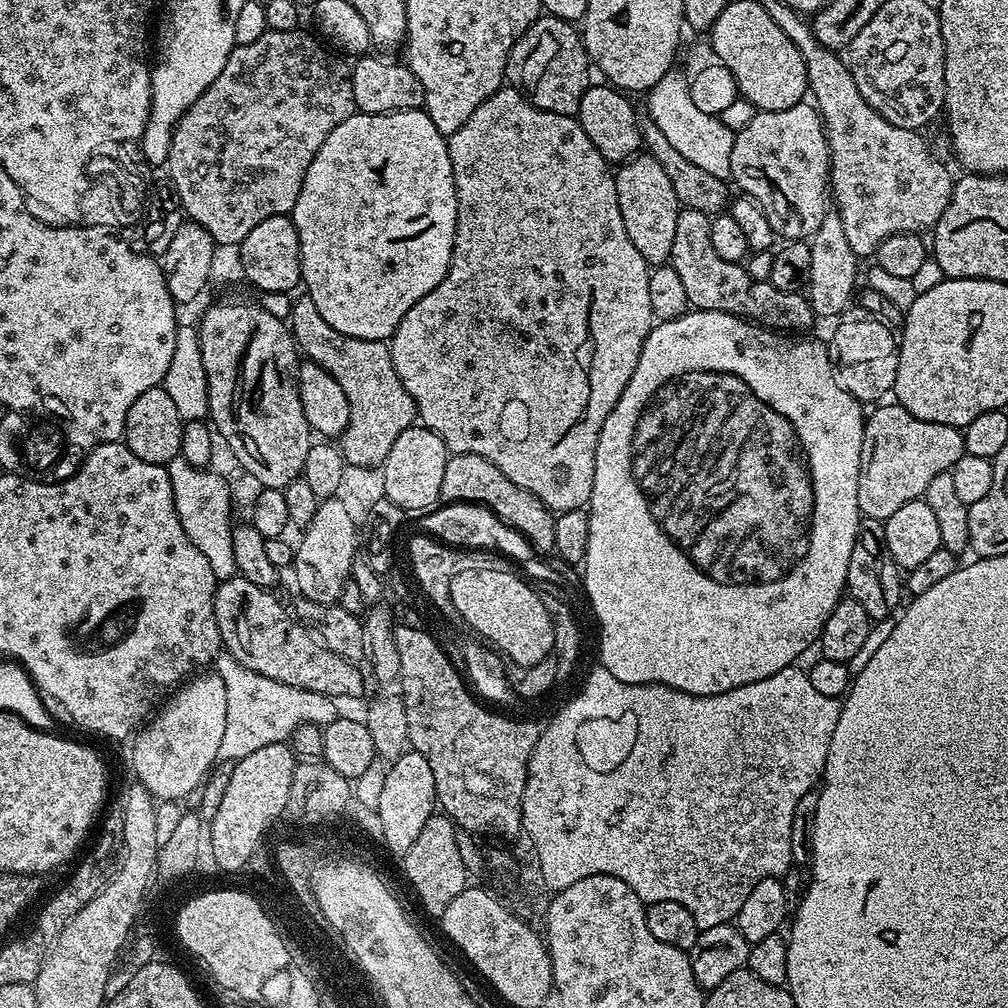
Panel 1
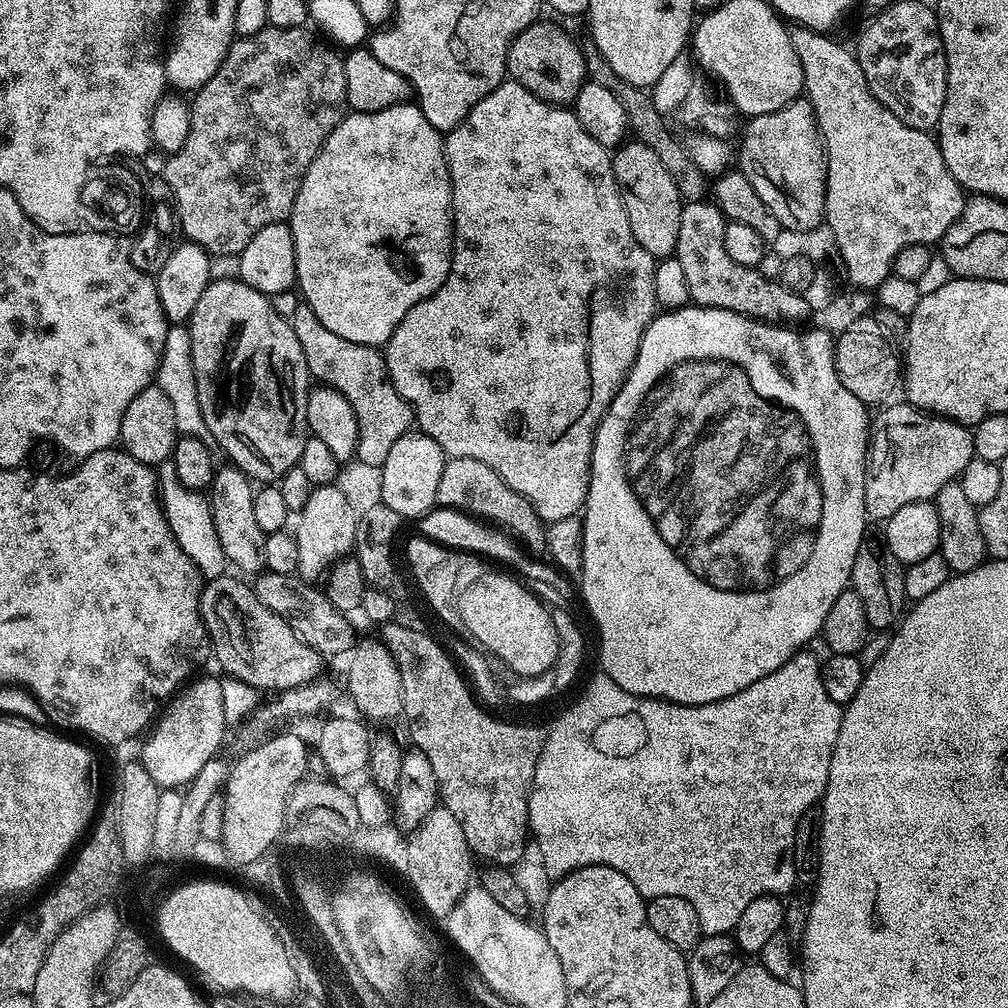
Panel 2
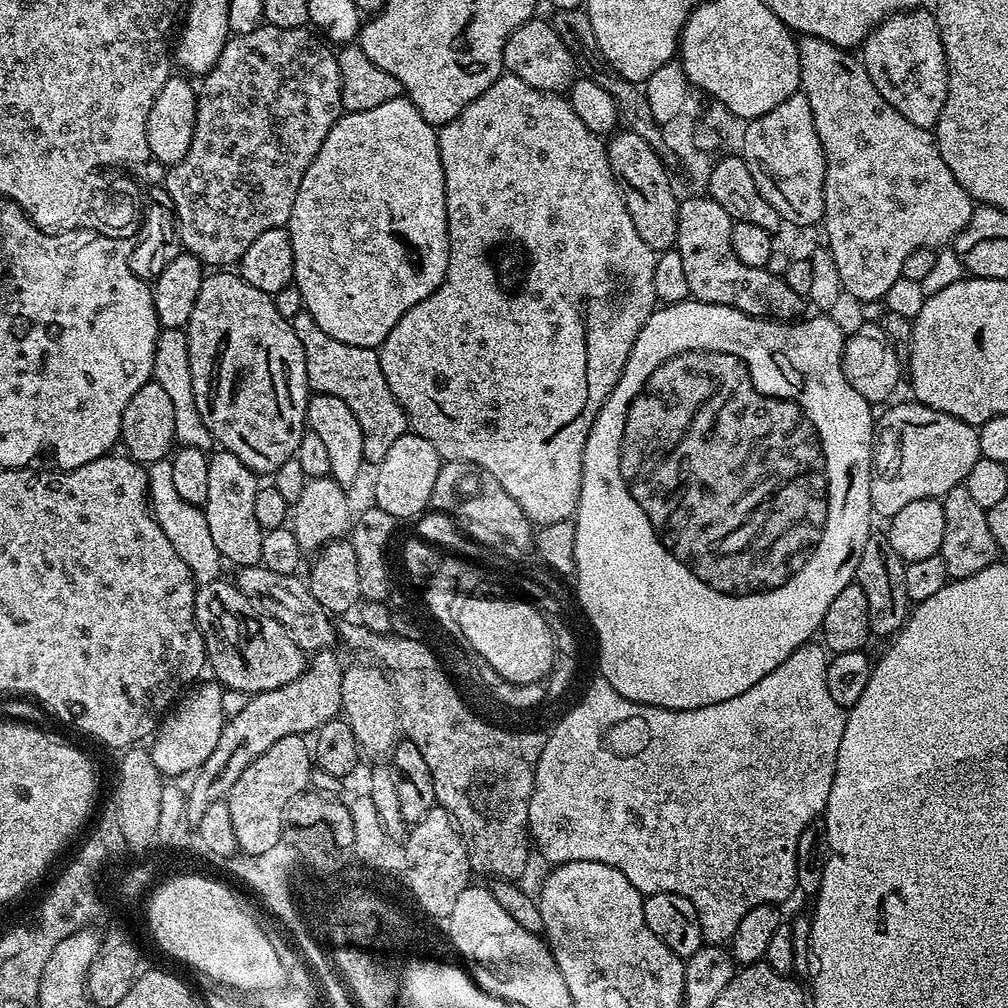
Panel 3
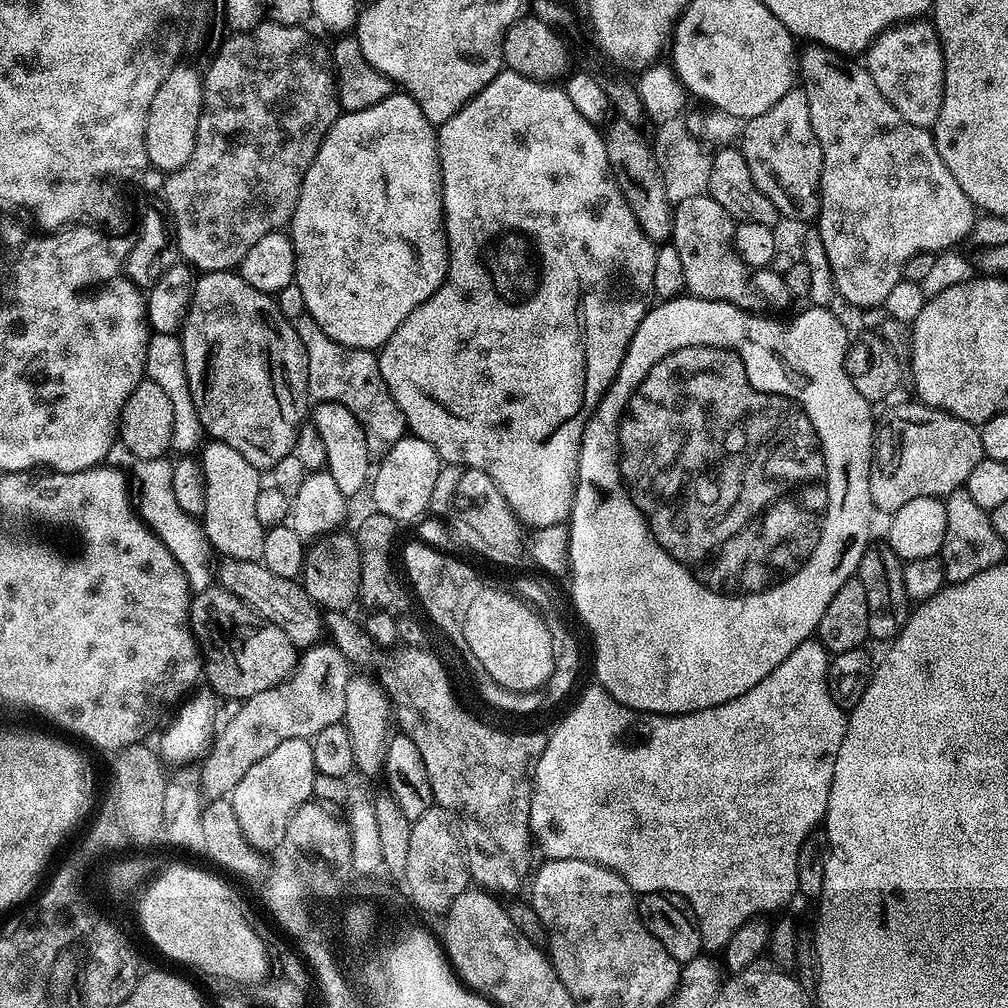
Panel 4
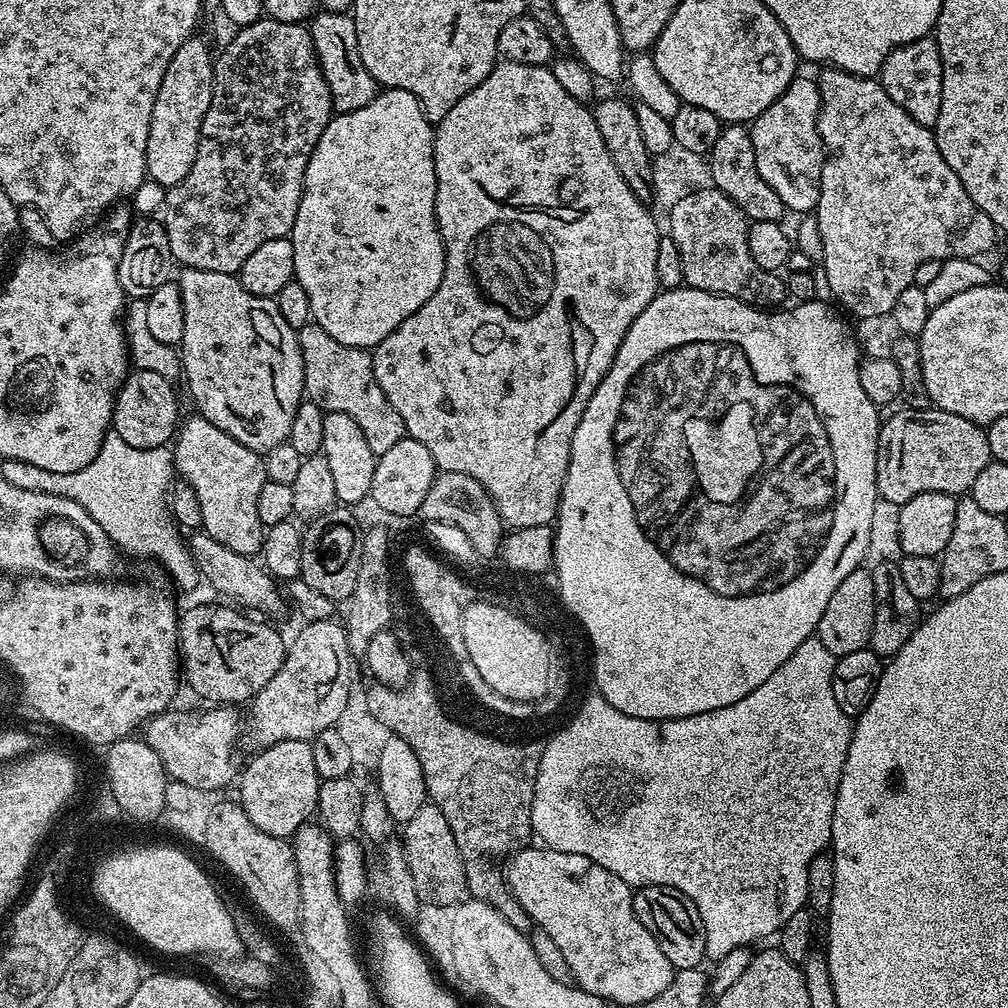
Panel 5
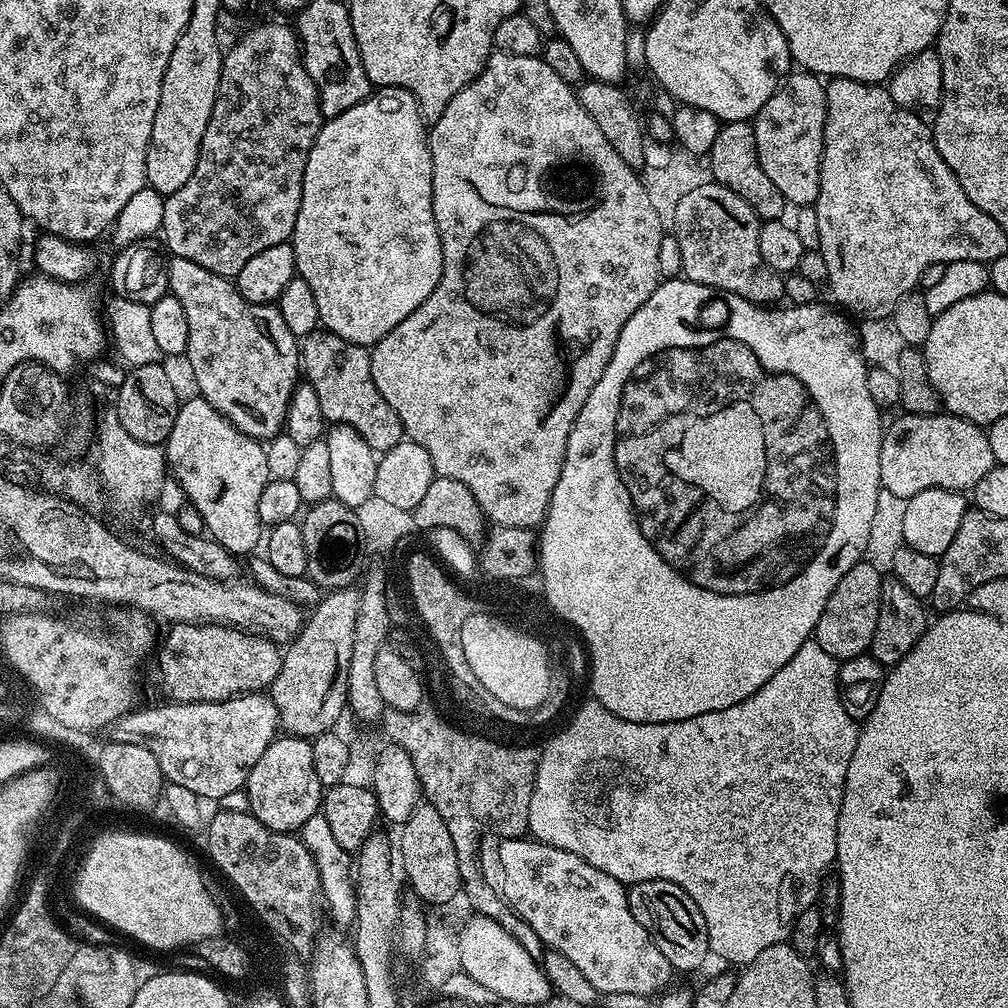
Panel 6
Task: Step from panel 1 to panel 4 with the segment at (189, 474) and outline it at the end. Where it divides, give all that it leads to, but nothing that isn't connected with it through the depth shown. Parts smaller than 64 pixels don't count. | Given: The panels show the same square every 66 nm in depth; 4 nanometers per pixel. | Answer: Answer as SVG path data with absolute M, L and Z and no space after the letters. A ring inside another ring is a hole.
M144 458L137 464L140 464L136 468L136 480L140 483L140 504L138 500L138 516L140 520L151 529L153 535L157 536L166 546L166 550L174 556L178 566L184 571L189 593L204 592L206 589L213 587L214 564L213 561L208 561L208 552L210 553L208 536L204 532L203 523L197 517L184 512L178 506L177 499L174 498L173 475L171 473L173 461L171 459L168 460L168 458Z

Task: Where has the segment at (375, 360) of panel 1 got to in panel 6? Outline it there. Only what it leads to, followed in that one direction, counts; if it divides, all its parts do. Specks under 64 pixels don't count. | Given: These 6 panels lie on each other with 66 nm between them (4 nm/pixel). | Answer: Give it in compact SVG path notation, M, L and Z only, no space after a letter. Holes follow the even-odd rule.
M327 330L311 332L300 344L302 376L307 384L314 386L325 421L329 425L345 424L358 430L375 452L383 454L394 450L394 446L405 439L405 434L398 414L394 414L390 402L378 394L378 386L374 386L371 361L365 345L346 342L346 338L338 338Z

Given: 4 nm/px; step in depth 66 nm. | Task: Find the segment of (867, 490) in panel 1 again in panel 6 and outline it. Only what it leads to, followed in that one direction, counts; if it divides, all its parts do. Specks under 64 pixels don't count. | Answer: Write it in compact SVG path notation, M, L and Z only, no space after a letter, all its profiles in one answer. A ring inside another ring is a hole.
M900 414L900 417L893 422L892 425L883 429L880 438L880 487L885 493L888 492L892 496L897 496L900 502L906 502L914 494L922 494L922 490L930 490L931 488L945 488L946 490L954 490L955 492L967 493L969 490L976 487L978 482L982 482L982 477L988 473L989 470L995 468L997 465L994 458L994 450L990 450L990 438L987 431L981 425L964 420L960 416L953 416L951 414L937 414L934 416L914 416L911 414Z

